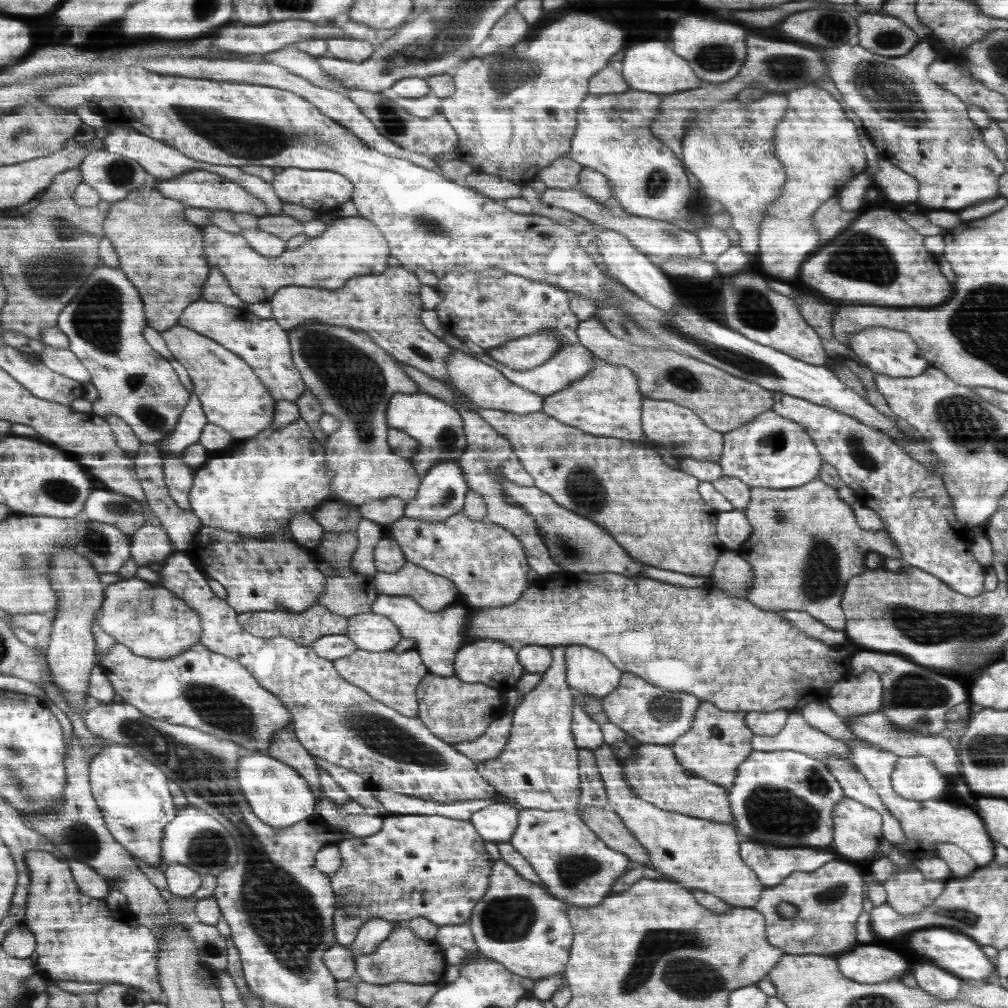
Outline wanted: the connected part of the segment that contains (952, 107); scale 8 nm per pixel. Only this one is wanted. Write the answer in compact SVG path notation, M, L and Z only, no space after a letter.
M920 40L912 52L901 57L874 54L855 42L822 51L828 58L829 78L878 149L880 158L890 161L918 181L916 204L958 210L1001 196L1000 178L1006 173L1005 164L985 142L984 130L968 120L966 104L961 98L952 96L952 91L938 86L928 76L929 66L941 58L941 52L932 43Z

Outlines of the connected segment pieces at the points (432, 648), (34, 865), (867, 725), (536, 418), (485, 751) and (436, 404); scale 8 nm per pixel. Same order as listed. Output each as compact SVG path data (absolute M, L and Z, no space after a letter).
M380 594L371 609L374 614L382 614L392 619L402 636L414 639L416 643L414 649L420 653L420 658L429 672L444 677L455 676L456 653L466 642L464 631L468 625L468 610L467 606L452 604L446 608L430 611L406 595L389 594Z
M32 849L28 851L28 863L33 871L33 885L26 927L37 934L38 972L50 980L124 983L141 988L154 1001L164 1000L165 989L161 983L161 946L153 930L144 926L126 909L116 912L110 908L107 899L94 898L84 893L77 884L70 861L58 859L48 850Z
M864 713L862 716L856 715L852 719L846 721L850 732L857 738L863 739L864 742L874 744L874 746L886 749L892 752L896 757L916 757L921 755L923 758L930 759L937 770L945 775L950 782L955 782L961 775L961 768L959 759L957 758L956 750L947 738L940 736L940 734L914 734L914 732L904 732L898 730L896 726L892 726L888 722L888 718L884 714L870 714Z
M473 404L471 410L482 416L498 434L509 439L525 470L536 480L536 488L546 491L546 494L551 495L566 509L596 521L638 561L662 570L709 578L716 568L718 557L728 550L717 535L717 517L720 516L720 511L701 497L701 480L681 471L677 465L666 463L646 443L594 436L543 414L542 411L514 414L504 410L484 409Z
M508 712L504 717L498 718L485 733L472 742L458 742L457 745L450 744L460 751L461 754L476 761L491 760L501 755L507 740L510 739L512 729L513 713Z
M419 391L415 394L394 394L389 403L388 423L392 428L408 433L418 440L418 453L414 455L412 466L421 478L438 462L457 460L468 448L468 437L465 434L464 419L460 412L446 402L433 398L433 395Z

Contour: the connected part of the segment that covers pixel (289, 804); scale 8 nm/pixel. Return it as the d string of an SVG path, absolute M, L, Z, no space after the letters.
M247 752L240 762L239 776L249 806L253 808L254 815L264 823L282 828L297 825L316 813L317 796L304 776L288 763L281 762L272 755Z

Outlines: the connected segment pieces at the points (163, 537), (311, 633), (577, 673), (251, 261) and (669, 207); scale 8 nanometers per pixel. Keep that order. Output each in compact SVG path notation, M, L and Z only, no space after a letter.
M146 524L132 540L132 556L138 566L149 566L151 560L163 564L177 552L168 529L163 525Z
M314 604L312 608L304 611L261 611L261 612L239 612L238 621L245 626L247 631L262 638L274 638L278 635L285 635L294 639L294 642L302 646L311 646L318 638L326 635L346 634L348 630L348 617L336 614L322 604Z
M570 645L566 647L566 682L576 693L588 694L596 700L608 697L621 682L624 672L614 666L606 655L588 646Z
M361 215L354 217L340 216L334 223L330 224L325 232L316 237L308 238L306 244L300 248L290 250L286 247L279 257L266 257L259 251L254 250L244 234L231 233L221 226L214 224L205 227L206 254L209 255L211 268L219 268L230 280L234 291L243 299L247 305L254 303L270 302L276 297L278 290L286 289L290 285L307 286L310 288L322 288L327 290L338 290L346 285L354 277L364 275L378 275L385 273L388 257L392 255L389 243L377 223Z
M636 90L602 96L589 94L581 102L577 132L573 136L572 148L565 156L585 167L602 172L612 186L613 198L621 202L621 207L626 212L632 212L639 217L657 218L686 229L692 226L694 213L702 211L696 210L696 204L690 198L690 186L684 174L685 164L682 164L682 157L674 155L674 151L653 133L652 124L656 116L660 116L663 103L663 96Z

